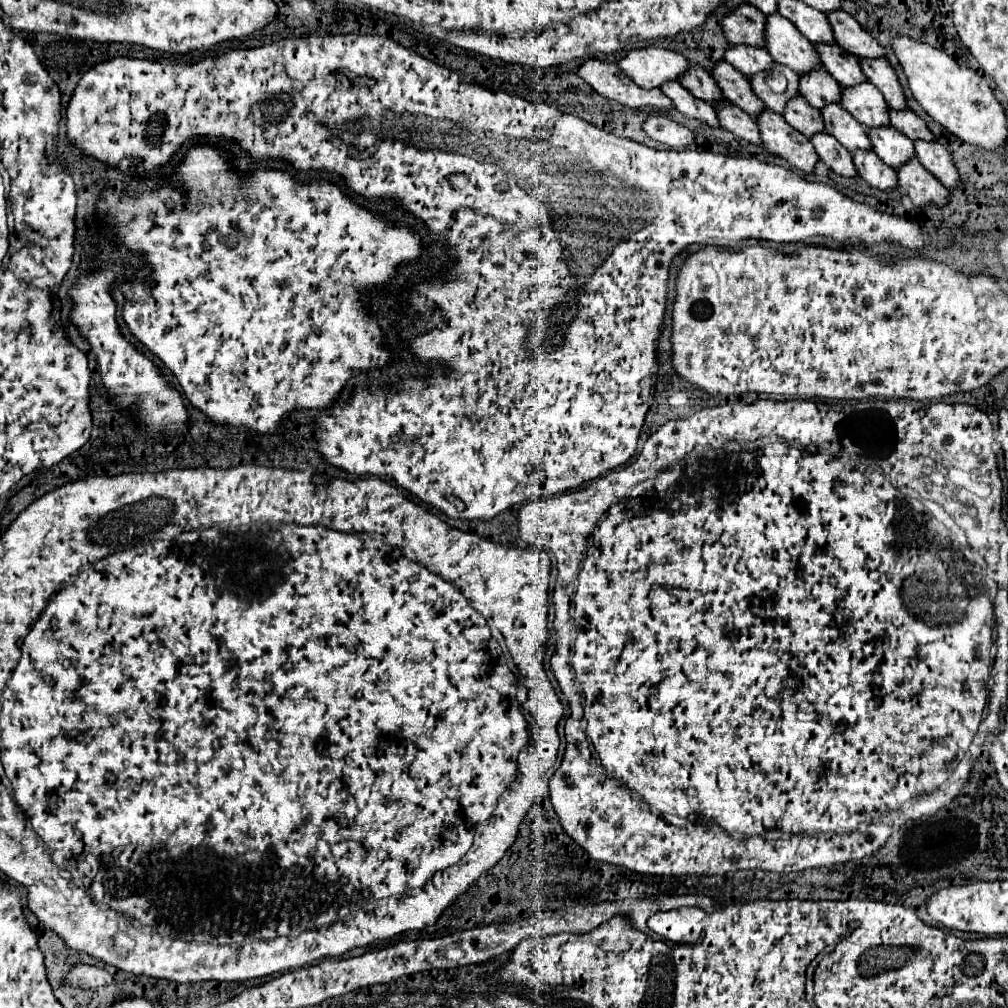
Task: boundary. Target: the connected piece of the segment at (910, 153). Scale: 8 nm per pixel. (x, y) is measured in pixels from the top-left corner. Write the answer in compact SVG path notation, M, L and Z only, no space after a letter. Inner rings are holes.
M884 127L884 129L872 129L870 133L872 145L874 145L874 153L892 169L900 169L902 165L906 165L908 161L912 161L916 157L914 151L914 143L908 141L908 137L904 137L898 129L892 127Z

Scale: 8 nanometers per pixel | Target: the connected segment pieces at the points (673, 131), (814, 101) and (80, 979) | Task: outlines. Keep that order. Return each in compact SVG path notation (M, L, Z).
M652 115L644 121L642 125L644 133L658 141L658 143L664 143L668 147L686 147L694 141L694 133L688 131L686 127L678 125L676 121L668 119L666 115Z
M824 67L816 69L816 73L810 73L808 77L800 77L800 95L806 97L806 101L816 109L840 103L840 93L842 87Z
M78 965L70 971L68 975L68 983L70 985L76 985L80 989L96 989L100 985L110 985L114 983L114 977L104 971L104 969L98 969L98 967L84 967L84 965Z

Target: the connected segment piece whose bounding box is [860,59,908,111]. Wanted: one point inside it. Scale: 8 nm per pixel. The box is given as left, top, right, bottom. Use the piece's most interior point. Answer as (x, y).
(879, 73)

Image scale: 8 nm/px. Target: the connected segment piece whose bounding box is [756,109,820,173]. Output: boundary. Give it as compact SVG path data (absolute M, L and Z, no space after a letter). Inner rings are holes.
M766 109L756 121L760 125L764 147L770 153L786 159L792 167L804 173L814 173L814 167L820 161L818 153L806 137L800 137L800 133L784 121L782 115Z

